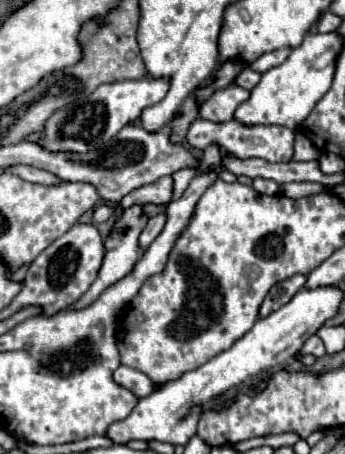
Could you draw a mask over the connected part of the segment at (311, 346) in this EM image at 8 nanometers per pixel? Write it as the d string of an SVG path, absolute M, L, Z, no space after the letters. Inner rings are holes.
M312 335L304 345L302 345L302 349L300 349L300 353L302 355L314 355L314 357L322 357L324 353L326 353L326 349L324 349L324 343L322 343L322 339L318 337L318 335Z

